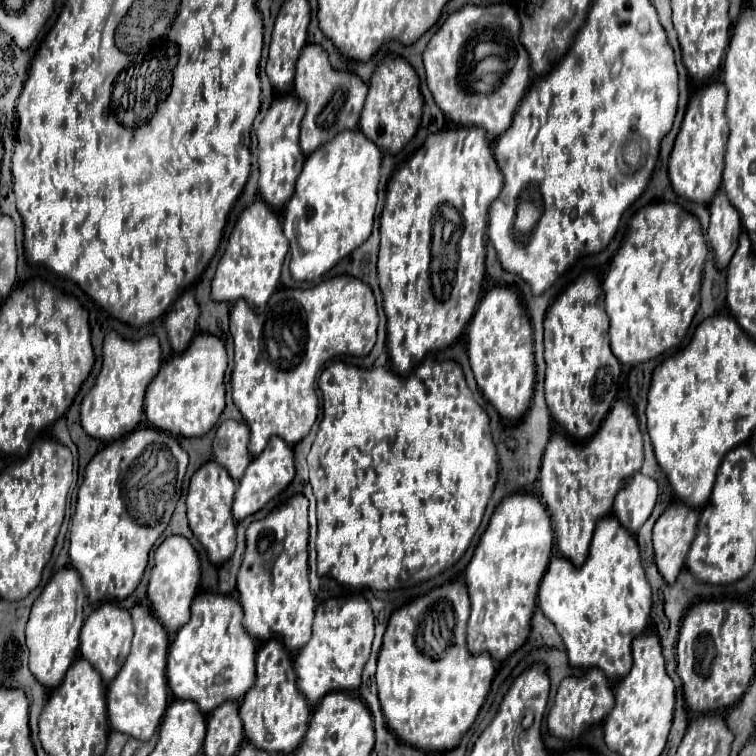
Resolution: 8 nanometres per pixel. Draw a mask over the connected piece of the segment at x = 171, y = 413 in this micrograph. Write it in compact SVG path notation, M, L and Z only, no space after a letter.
M199 333L181 355L165 361L151 385L147 385L145 415L149 423L181 437L201 437L209 433L225 409L225 369L227 353L223 343L215 335Z

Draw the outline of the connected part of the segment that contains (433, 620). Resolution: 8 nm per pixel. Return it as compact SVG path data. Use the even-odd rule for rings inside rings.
M453 581L431 589L417 597L413 603L397 609L387 625L383 647L377 659L377 687L387 727L407 745L423 751L449 751L455 749L467 729L473 725L485 697L489 693L495 663L493 657L473 657L467 649L465 629L469 621L469 597L467 587L461 581Z

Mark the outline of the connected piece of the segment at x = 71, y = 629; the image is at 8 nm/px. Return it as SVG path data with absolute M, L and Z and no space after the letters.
M63 567L45 585L43 593L35 599L27 621L27 647L29 647L29 669L45 687L57 687L69 665L79 653L79 631L83 625L83 603L85 589L79 581L79 573L71 567Z

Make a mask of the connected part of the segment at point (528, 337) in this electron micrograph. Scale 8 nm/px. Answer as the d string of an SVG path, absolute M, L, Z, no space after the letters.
M493 287L481 299L469 329L469 361L485 399L505 419L519 419L531 403L535 385L533 327L519 295L509 287Z

